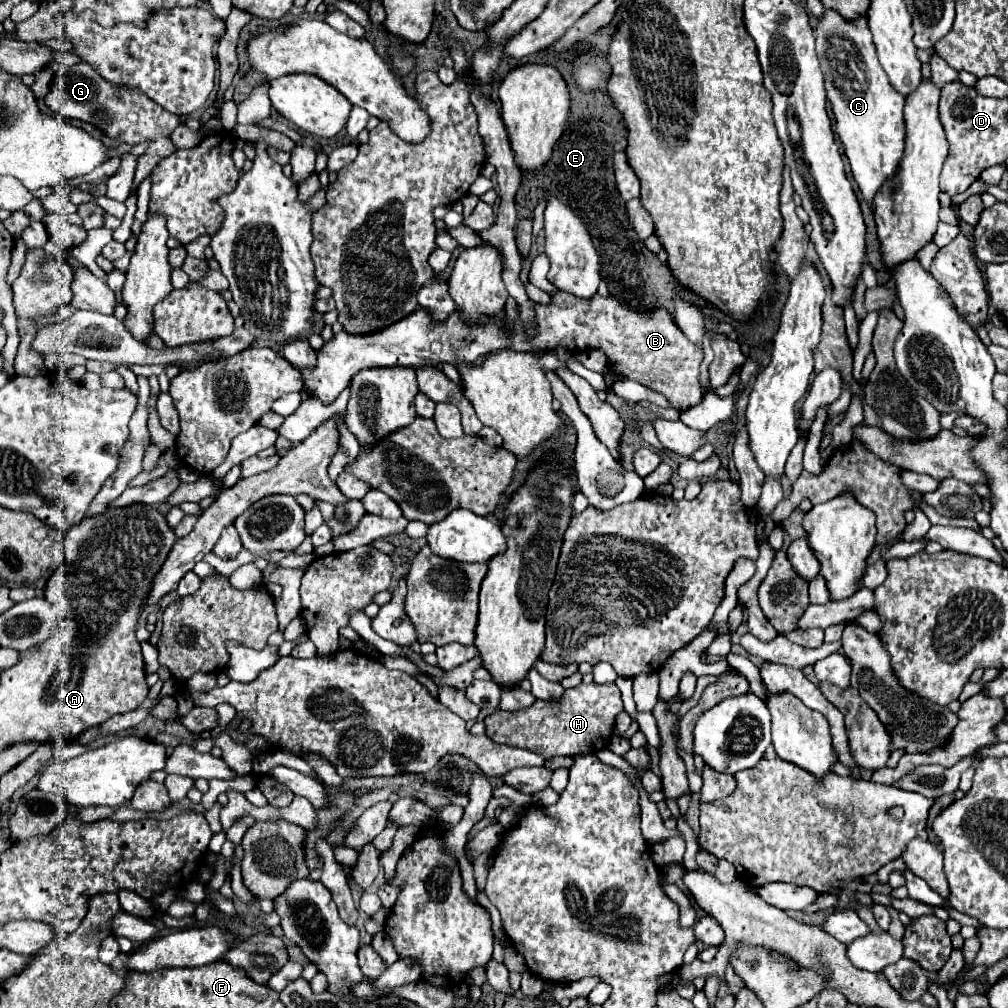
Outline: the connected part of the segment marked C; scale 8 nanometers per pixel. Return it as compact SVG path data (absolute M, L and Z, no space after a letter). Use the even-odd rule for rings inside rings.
M826 10L824 16L816 22L816 52L820 60L820 68L826 80L826 92L828 92L828 102L832 104L832 112L836 118L836 132L842 140L844 154L850 162L852 176L862 192L862 196L868 202L874 202L874 196L878 188L894 176L902 152L904 152L904 118L902 118L902 108L904 108L904 94L900 94L884 74L884 68L878 62L876 46L872 42L872 32L868 30L868 20L866 16L858 16L856 20L846 20L844 16L836 14L836 10Z

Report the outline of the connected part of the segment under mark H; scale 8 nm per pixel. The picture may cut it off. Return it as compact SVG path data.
M580 682L578 686L566 690L560 700L542 702L538 698L532 706L518 712L506 712L498 708L494 714L484 718L484 724L488 728L488 736L498 744L526 748L540 754L544 760L550 760L554 756L576 758L578 754L596 754L610 744L614 720L620 712L624 712L624 706L620 690L614 682Z

